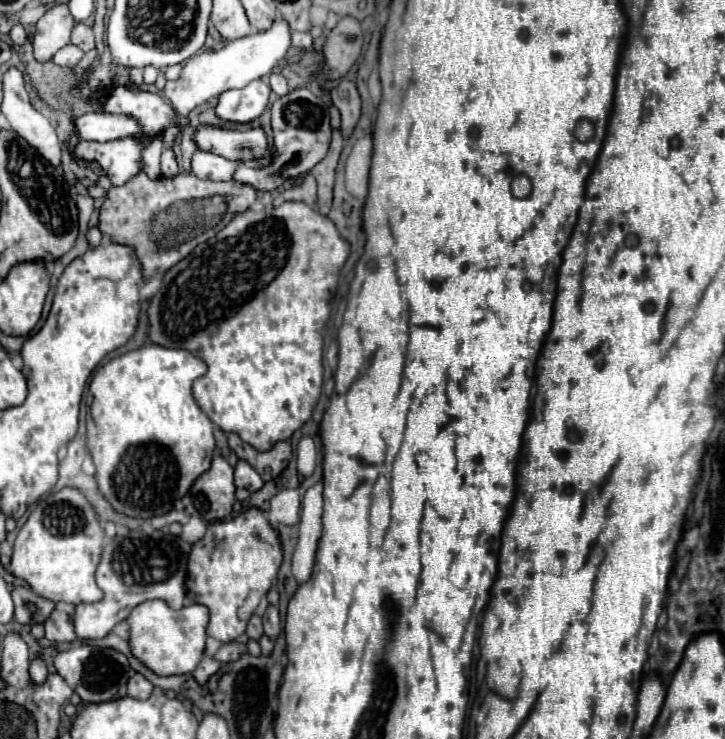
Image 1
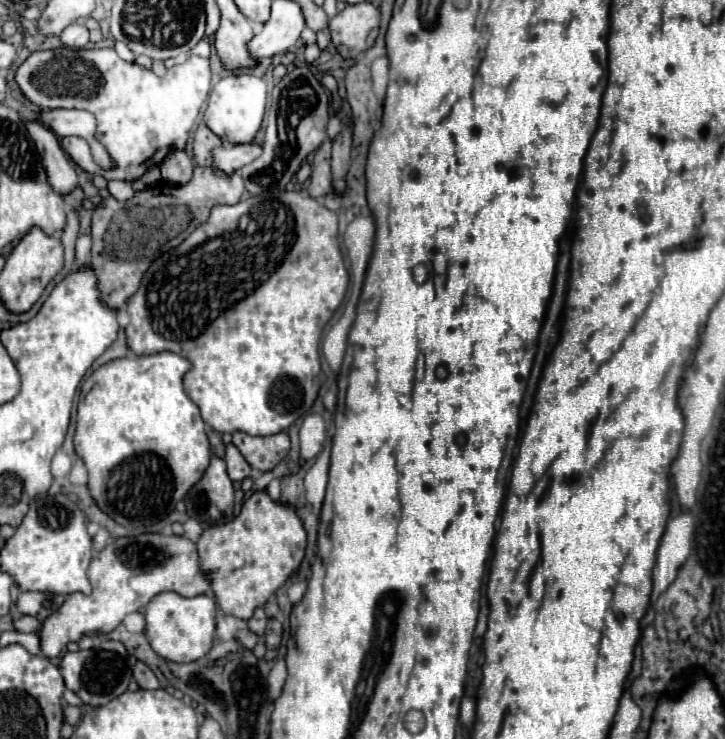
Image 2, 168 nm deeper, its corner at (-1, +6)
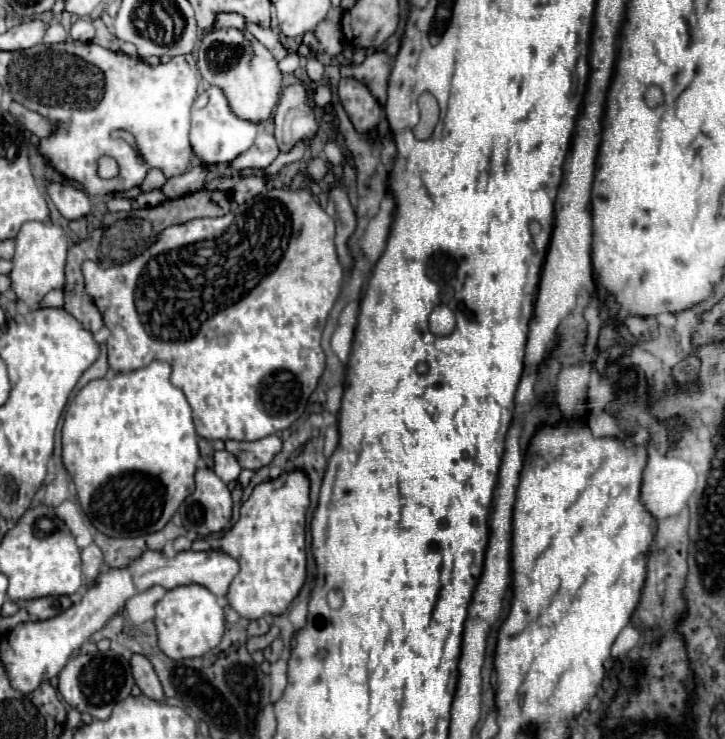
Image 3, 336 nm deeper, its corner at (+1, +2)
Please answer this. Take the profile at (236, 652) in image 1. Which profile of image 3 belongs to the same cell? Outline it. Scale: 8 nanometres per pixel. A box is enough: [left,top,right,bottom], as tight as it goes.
[248,635,272,653]

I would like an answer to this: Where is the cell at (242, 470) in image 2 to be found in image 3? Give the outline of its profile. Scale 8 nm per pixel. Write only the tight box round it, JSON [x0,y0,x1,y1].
[214,451,242,483]

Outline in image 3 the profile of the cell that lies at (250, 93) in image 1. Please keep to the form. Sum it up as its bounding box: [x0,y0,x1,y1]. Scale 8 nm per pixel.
[190,87,256,165]

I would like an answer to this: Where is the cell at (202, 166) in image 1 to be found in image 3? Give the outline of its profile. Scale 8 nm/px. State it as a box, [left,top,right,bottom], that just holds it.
[230,131,280,171]

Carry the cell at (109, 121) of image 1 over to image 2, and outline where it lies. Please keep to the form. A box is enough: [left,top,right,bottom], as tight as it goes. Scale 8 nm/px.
[40,109,96,141]

